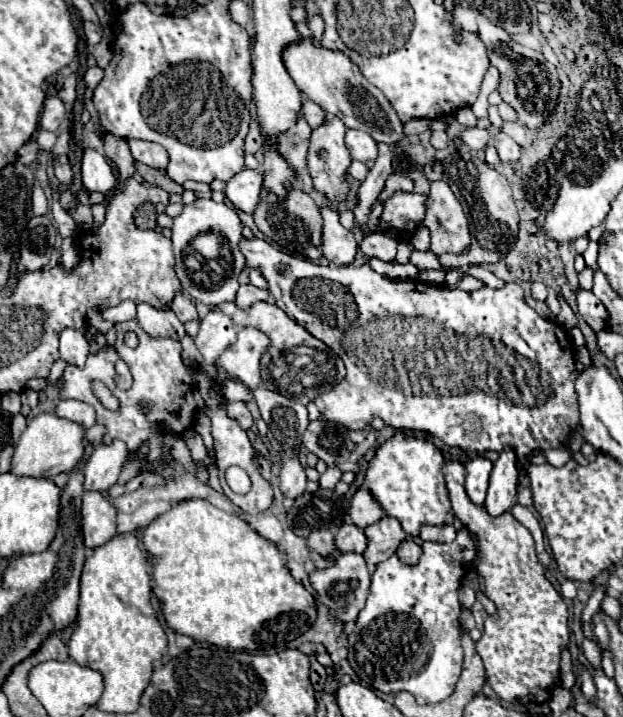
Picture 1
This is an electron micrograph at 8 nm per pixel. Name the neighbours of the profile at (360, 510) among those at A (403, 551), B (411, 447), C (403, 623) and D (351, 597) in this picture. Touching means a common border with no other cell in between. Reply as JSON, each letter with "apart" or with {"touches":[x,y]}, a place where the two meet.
{"A":"apart","B":{"touches":[375,498]},"C":"apart","D":"apart"}

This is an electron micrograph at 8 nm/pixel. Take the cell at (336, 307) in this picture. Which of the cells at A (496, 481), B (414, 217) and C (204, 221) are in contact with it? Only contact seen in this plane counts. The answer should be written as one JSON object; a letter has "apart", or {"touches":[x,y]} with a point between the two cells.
{"A":{"touches":[514,451]},"B":"apart","C":{"touches":[239,243]}}

